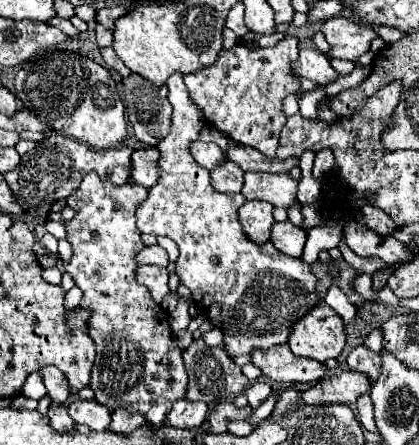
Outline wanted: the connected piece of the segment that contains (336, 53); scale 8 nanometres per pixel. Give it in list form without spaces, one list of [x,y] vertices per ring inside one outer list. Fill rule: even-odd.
[[[331,17],[321,25],[321,33],[325,35],[331,49],[327,57],[357,61],[371,47],[371,39],[377,37],[375,31],[367,25],[357,23],[349,17]]]

